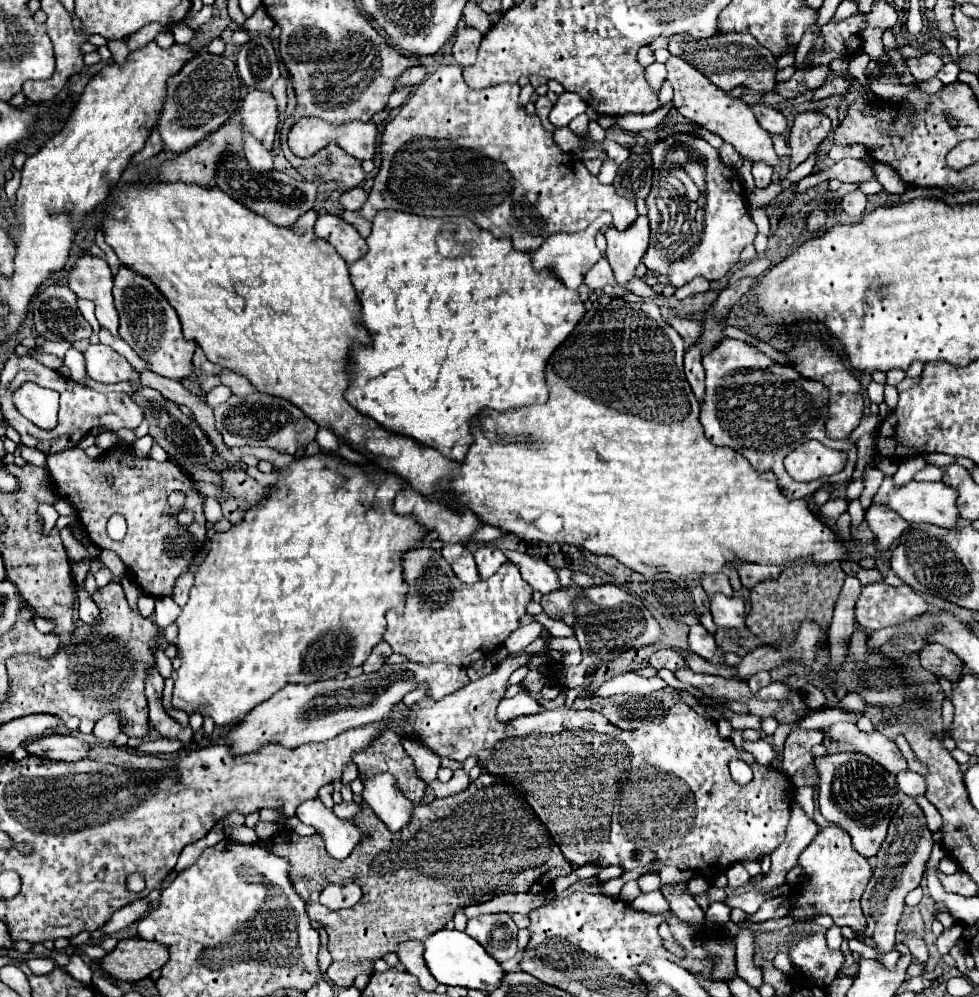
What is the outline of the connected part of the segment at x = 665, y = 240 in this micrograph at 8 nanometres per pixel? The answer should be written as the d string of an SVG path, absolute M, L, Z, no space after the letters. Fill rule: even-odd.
M678 131L674 135L668 135L666 139L648 145L648 153L654 161L656 179L650 195L646 197L652 235L650 235L650 247L642 263L652 271L668 275L674 287L682 287L698 275L710 281L722 279L738 263L740 251L748 243L752 243L758 233L754 221L750 219L744 201L744 189L736 171L728 169L720 161L718 149L708 145L706 139L684 131ZM672 143L692 145L692 153L700 155L706 161L706 205L702 209L684 195L684 187L674 187L666 179L668 171L664 171L664 155Z

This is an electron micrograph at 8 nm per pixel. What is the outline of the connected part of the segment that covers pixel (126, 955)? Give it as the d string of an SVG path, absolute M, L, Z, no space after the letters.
M144 939L118 941L116 949L100 959L104 973L118 981L138 981L166 963L166 947Z

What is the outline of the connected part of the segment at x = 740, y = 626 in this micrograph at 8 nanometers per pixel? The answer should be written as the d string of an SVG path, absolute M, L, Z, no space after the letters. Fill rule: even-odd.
M714 593L710 597L710 613L718 627L742 631L740 635L750 635L744 625L744 601L740 597L726 597L722 593Z

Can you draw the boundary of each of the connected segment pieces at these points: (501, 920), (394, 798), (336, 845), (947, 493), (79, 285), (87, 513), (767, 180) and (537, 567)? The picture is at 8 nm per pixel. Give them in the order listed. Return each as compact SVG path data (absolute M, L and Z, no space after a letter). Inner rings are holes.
M490 913L468 919L466 933L476 939L496 961L508 961L516 953L518 927L510 913Z
M390 773L364 779L362 797L392 833L398 833L404 825L410 823L414 803L398 791L396 781Z
M318 797L304 801L296 815L304 825L312 825L316 829L326 843L326 851L336 859L348 857L352 849L366 837L366 833L362 833L354 823L336 817L332 809L328 809Z
M890 477L884 480L882 487L878 489L878 493L872 499L873 504L886 505L892 507L894 511L898 511L908 523L932 523L938 527L948 527L952 529L956 519L958 519L958 509L954 505L956 493L954 489L950 489L944 483L926 483L926 481L912 481L908 485L896 487L893 479Z
M84 253L70 271L68 287L78 297L92 299L100 325L118 337L118 313L112 301L112 273L108 263Z
M118 441L98 459L90 459L80 447L72 447L48 455L46 465L52 481L56 481L58 497L72 503L90 541L102 551L114 551L126 565L130 579L144 593L156 599L172 597L176 579L190 571L194 557L202 551L206 541L204 495L194 487L194 481L174 461L166 459L160 463L152 457L138 457L124 441ZM108 475L114 477L112 489L106 483ZM174 489L186 493L186 511L194 513L194 523L188 527L180 525L178 513L168 509L166 495ZM114 513L124 515L128 523L128 533L122 541L112 541L106 535L106 523Z
M758 163L758 165L752 165L752 175L754 175L754 181L756 181L756 187L758 189L766 189L770 183L772 183L772 169Z
M506 551L506 557L514 561L522 569L522 577L530 583L534 591L540 591L542 595L564 589L564 585L558 579L558 571L546 565L542 559L530 557L528 553L518 553L518 551Z

